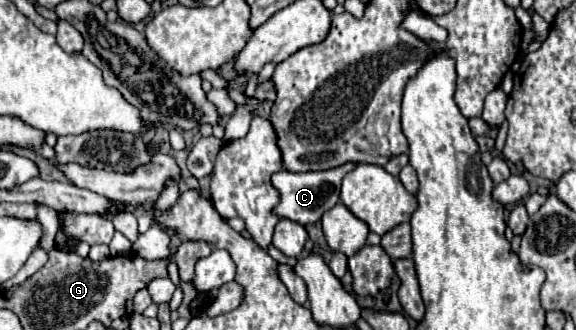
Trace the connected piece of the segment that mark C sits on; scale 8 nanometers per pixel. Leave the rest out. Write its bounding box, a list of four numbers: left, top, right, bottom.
[272,164,356,224]

